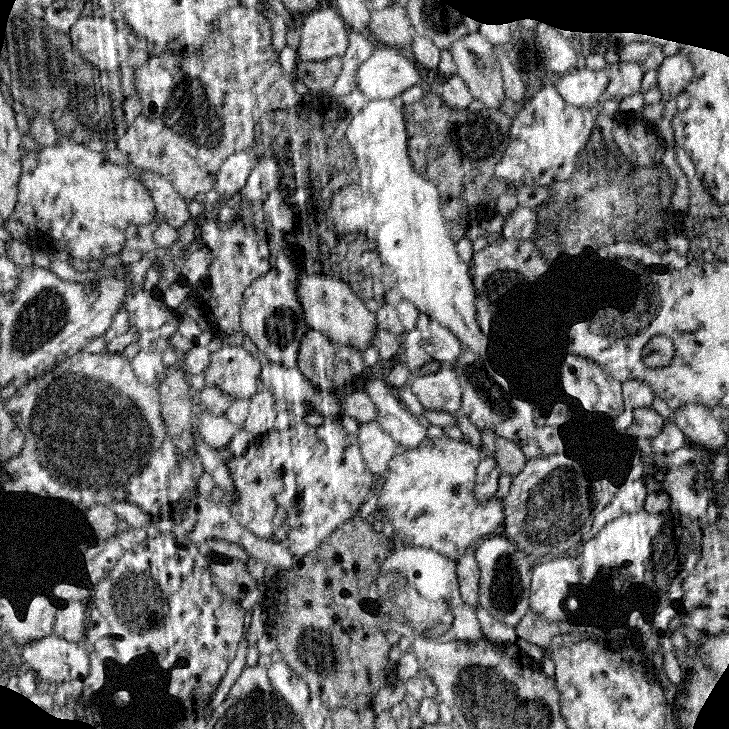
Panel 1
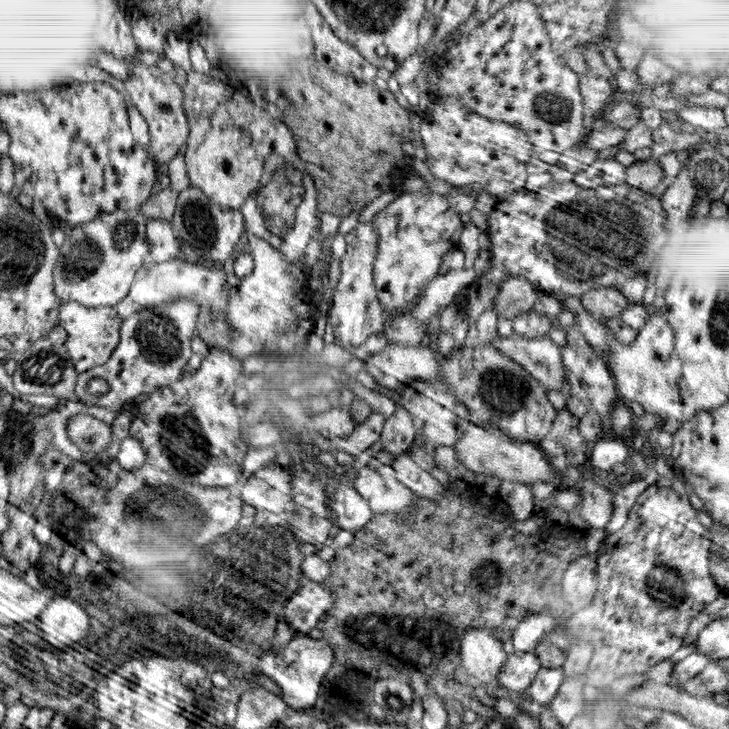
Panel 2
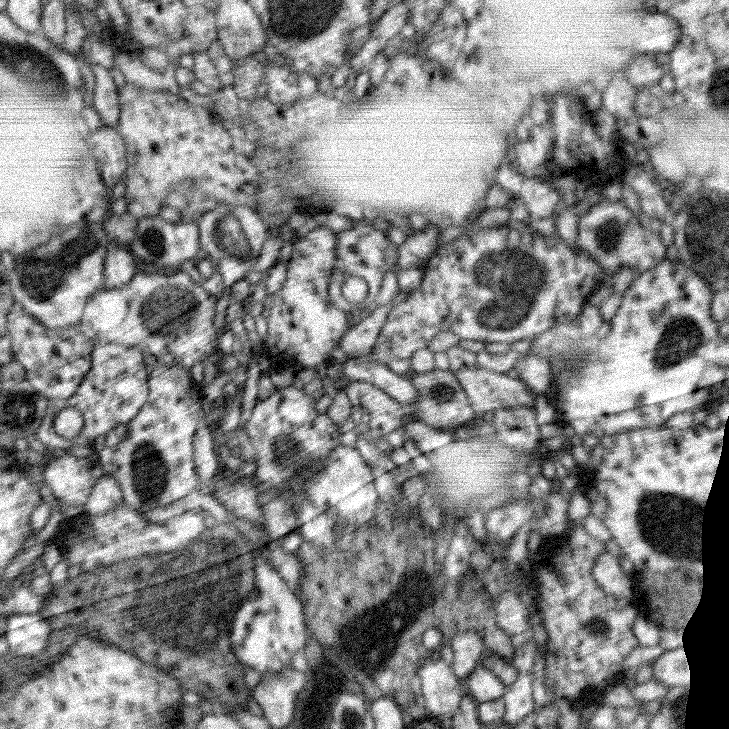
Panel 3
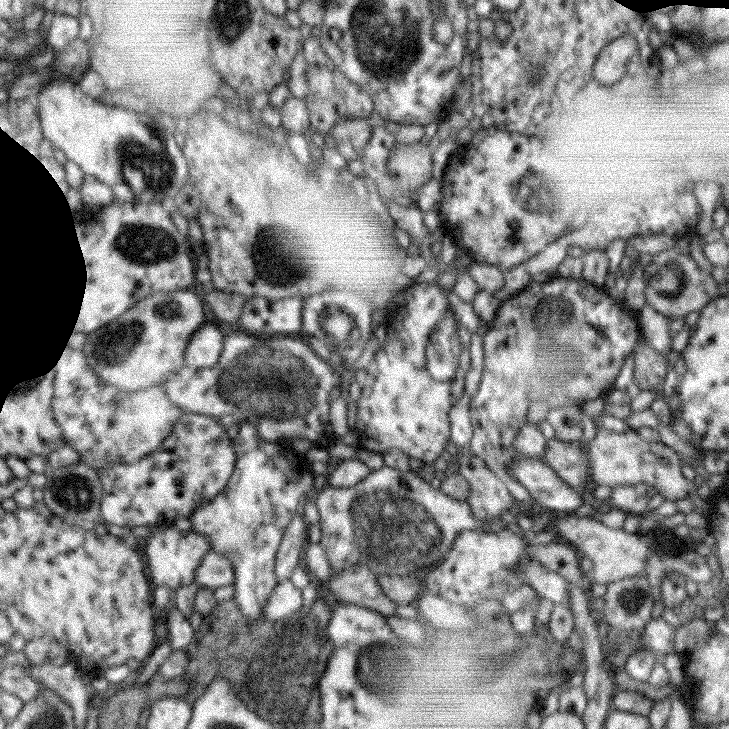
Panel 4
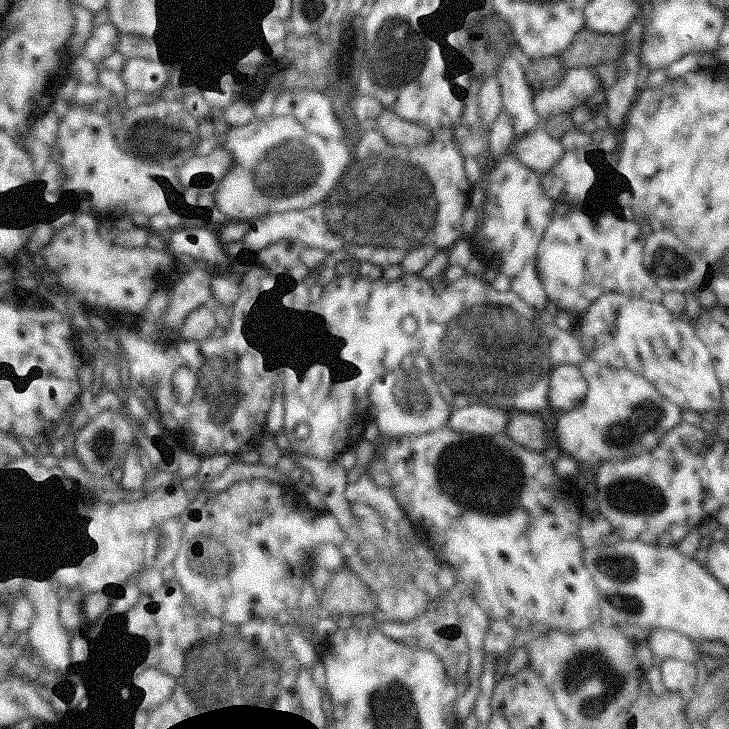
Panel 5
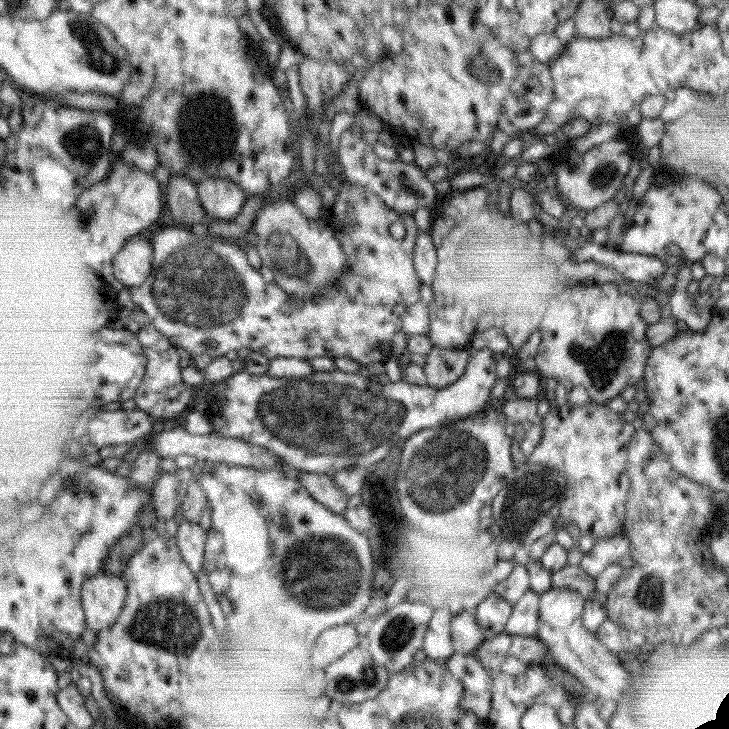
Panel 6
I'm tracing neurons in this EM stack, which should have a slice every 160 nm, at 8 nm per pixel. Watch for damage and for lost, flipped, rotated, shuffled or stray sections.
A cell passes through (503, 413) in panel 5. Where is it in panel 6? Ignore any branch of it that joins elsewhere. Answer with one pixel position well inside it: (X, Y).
(219, 200)

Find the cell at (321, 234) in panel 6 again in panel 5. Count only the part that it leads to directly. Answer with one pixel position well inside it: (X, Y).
(406, 405)

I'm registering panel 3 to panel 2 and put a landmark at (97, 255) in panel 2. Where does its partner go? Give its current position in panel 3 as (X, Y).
(44, 282)

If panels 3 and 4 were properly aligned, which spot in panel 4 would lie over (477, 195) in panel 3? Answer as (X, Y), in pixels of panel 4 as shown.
(545, 246)

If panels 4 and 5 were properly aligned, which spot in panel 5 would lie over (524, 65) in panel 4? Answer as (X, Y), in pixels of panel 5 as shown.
(245, 682)

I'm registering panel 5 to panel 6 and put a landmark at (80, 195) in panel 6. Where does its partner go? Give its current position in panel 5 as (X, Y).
(632, 450)

